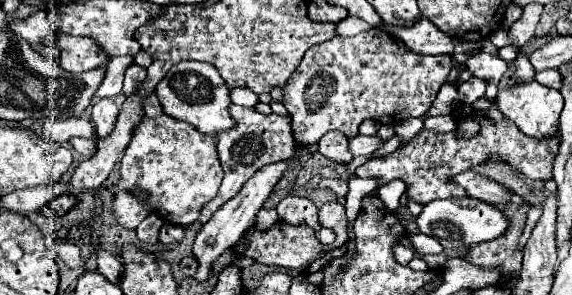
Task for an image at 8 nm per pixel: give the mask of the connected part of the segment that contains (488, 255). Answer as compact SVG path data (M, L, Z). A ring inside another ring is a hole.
M509 201L507 205L497 205L499 211L511 221L507 227L507 233L503 237L497 237L495 241L483 243L483 245L469 245L467 255L463 255L465 261L477 267L487 267L487 269L501 269L501 279L517 277L521 269L521 259L523 259L523 249L519 249L519 239L525 229L525 213L521 209L521 201Z

